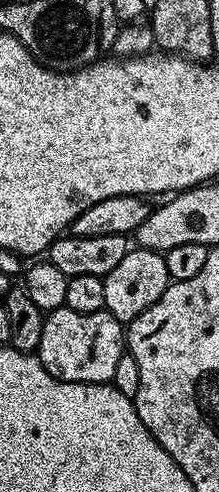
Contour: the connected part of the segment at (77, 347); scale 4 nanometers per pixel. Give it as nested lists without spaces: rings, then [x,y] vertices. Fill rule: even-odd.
[[[61,306],[46,314],[36,357],[61,382],[110,382],[122,353],[124,326],[108,311],[72,312],[72,308]]]

